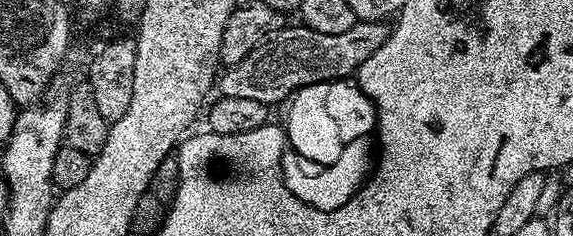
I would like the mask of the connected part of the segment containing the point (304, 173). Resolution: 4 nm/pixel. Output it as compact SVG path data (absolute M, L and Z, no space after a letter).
M370 135L360 136L344 147L338 160L330 165L319 167L308 158L291 149L285 150L278 169L283 173L285 190L296 197L311 210L333 212L350 201L371 176L378 147Z

